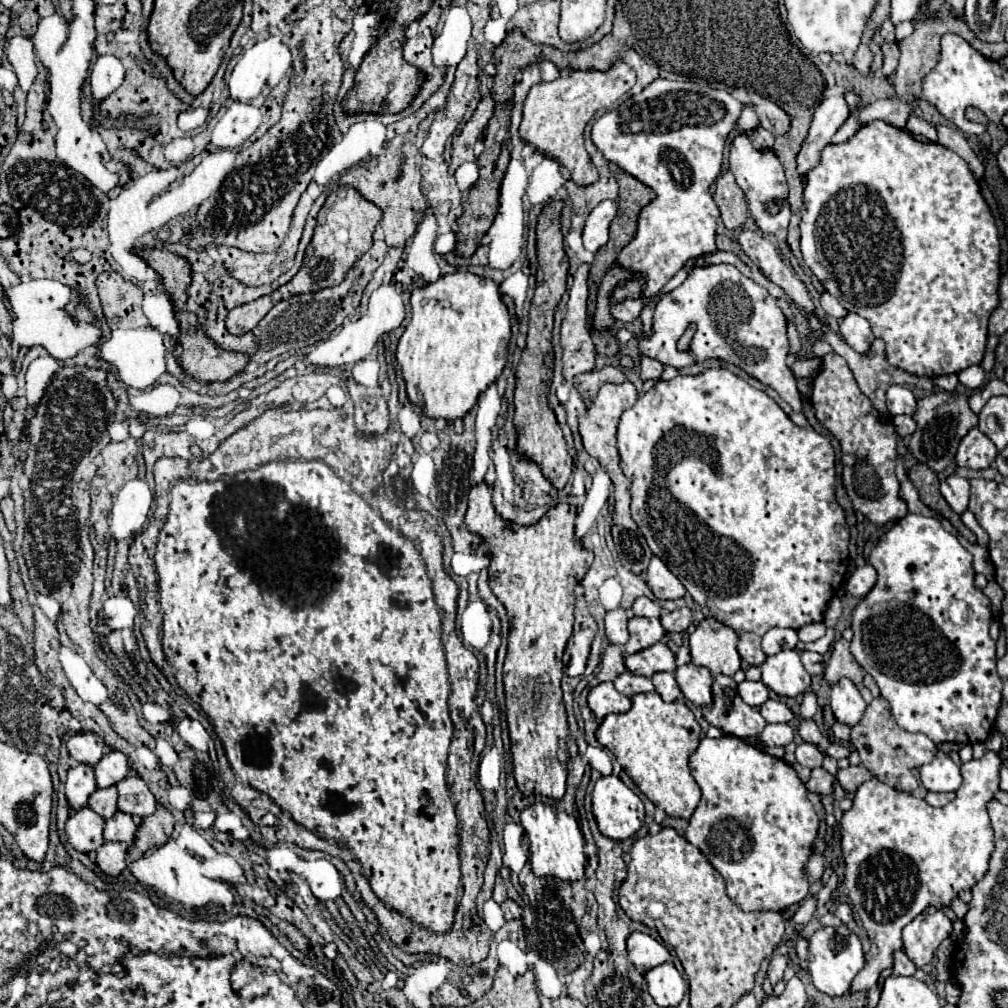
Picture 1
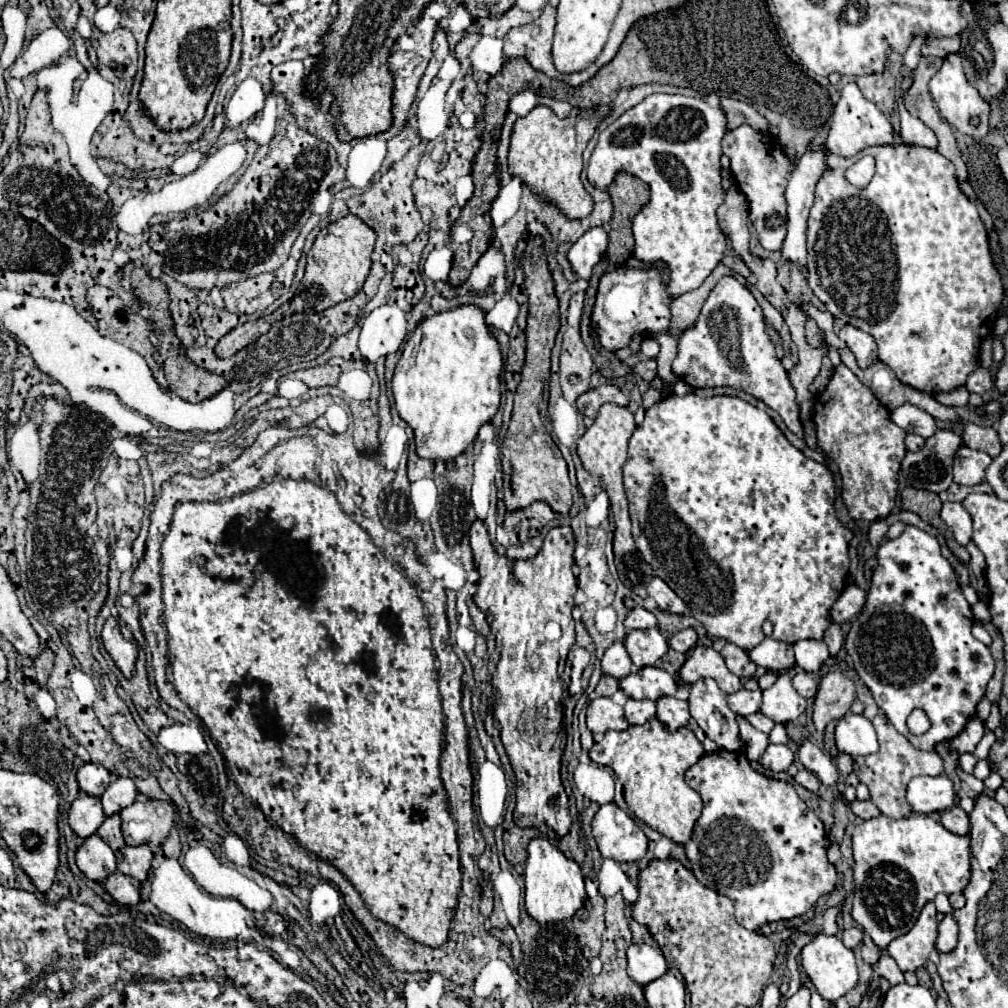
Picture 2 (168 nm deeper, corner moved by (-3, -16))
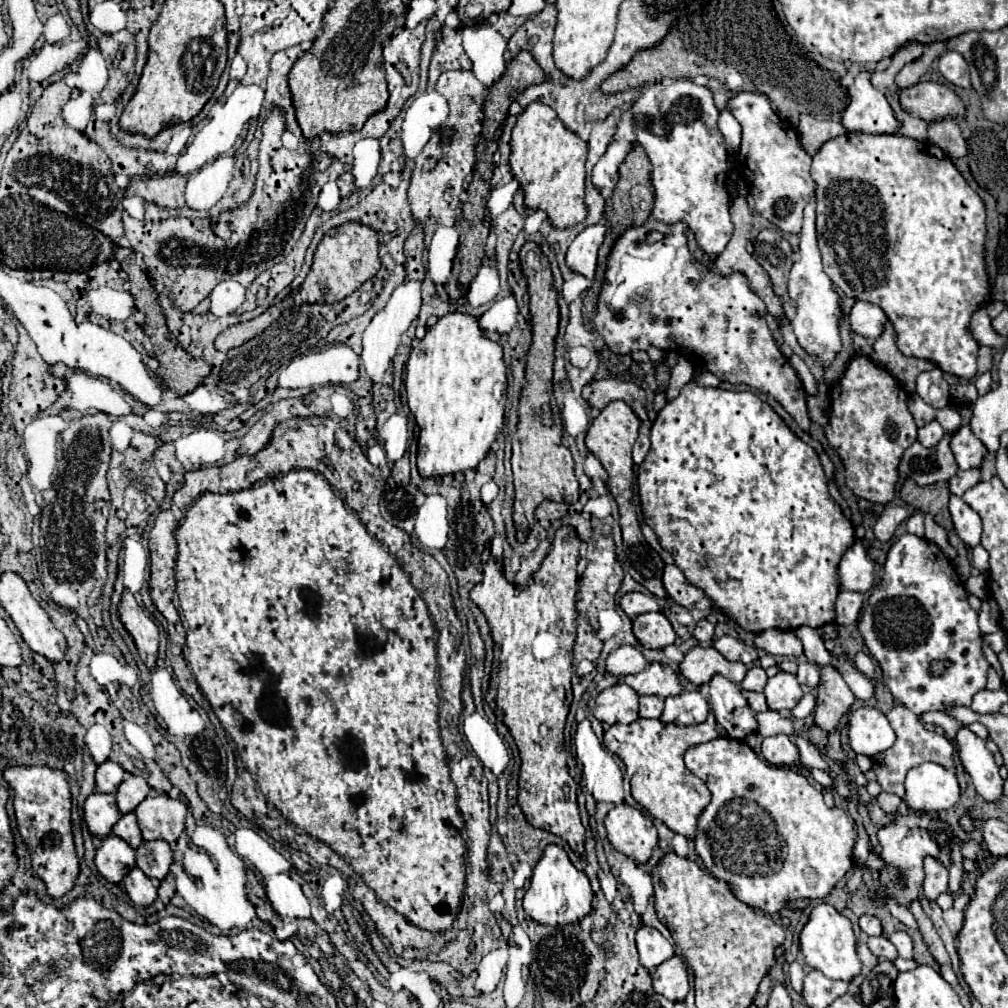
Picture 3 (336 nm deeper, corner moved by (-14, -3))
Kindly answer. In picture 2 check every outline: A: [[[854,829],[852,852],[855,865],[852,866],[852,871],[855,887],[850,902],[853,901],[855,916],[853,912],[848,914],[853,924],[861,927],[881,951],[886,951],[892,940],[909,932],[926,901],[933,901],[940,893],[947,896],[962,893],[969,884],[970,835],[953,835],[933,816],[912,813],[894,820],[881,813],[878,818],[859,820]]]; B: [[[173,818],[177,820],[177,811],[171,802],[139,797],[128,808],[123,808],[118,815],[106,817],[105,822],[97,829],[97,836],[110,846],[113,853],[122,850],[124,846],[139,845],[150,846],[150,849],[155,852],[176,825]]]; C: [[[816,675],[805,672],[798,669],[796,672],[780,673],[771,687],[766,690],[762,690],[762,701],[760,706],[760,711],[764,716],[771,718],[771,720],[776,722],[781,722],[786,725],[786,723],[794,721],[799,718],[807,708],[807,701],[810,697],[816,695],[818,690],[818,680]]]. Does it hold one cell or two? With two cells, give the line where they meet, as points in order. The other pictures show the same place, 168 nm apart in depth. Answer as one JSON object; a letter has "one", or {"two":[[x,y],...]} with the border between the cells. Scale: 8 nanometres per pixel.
{"A":"one","B":{"two":[[117,815],[120,817],[120,829],[126,845]]},"C":{"two":[[792,674],[792,687],[806,698]]}}

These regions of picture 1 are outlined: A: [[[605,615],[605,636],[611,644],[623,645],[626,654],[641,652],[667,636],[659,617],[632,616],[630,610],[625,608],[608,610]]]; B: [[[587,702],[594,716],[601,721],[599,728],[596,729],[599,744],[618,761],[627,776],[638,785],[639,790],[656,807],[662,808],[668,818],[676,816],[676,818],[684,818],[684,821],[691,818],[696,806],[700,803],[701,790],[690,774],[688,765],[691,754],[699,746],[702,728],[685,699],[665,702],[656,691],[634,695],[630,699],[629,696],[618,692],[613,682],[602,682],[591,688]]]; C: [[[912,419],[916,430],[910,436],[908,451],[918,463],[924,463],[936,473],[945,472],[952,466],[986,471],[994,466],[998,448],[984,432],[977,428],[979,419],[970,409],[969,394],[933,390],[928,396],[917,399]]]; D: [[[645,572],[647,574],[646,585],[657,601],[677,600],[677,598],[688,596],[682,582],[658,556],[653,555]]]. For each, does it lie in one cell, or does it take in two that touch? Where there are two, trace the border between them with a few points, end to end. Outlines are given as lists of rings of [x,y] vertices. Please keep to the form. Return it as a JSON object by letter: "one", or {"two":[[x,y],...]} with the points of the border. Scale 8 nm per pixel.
{"A":{"two":[[632,616],[627,621],[628,638],[623,645]]},"B":{"two":[[631,699],[631,706],[626,711],[608,713],[602,721]]},"C":{"two":[[976,427],[973,427],[960,440],[955,452],[954,465]]},"D":"one"}

